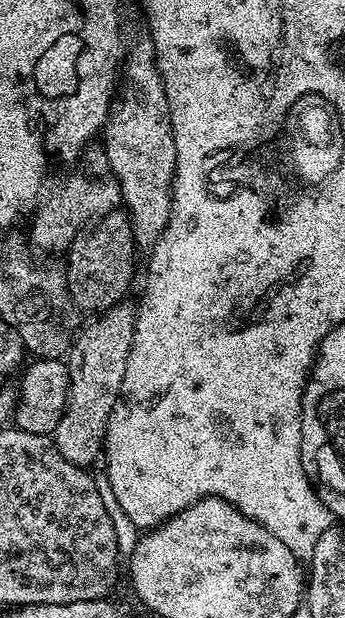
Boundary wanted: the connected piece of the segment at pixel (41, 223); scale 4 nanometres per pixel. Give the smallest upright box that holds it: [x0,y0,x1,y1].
[32,175,122,254]

